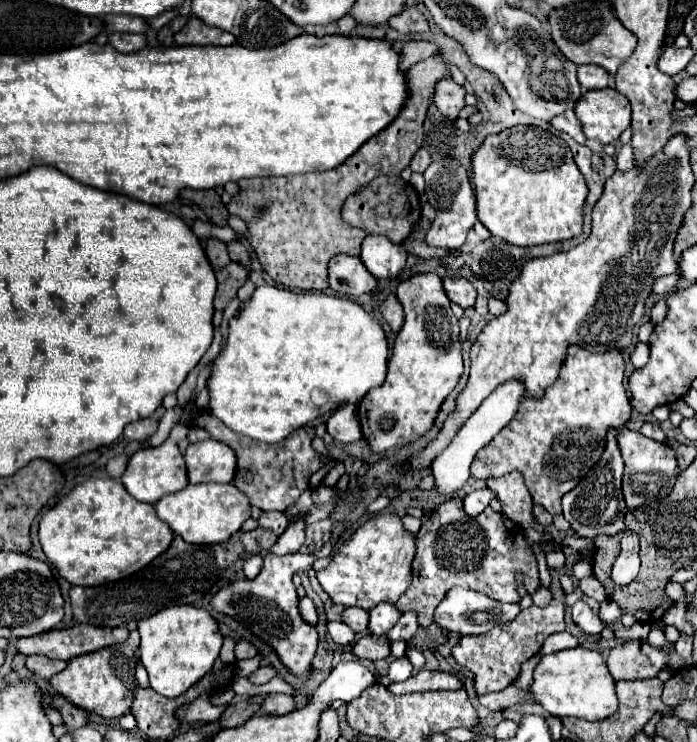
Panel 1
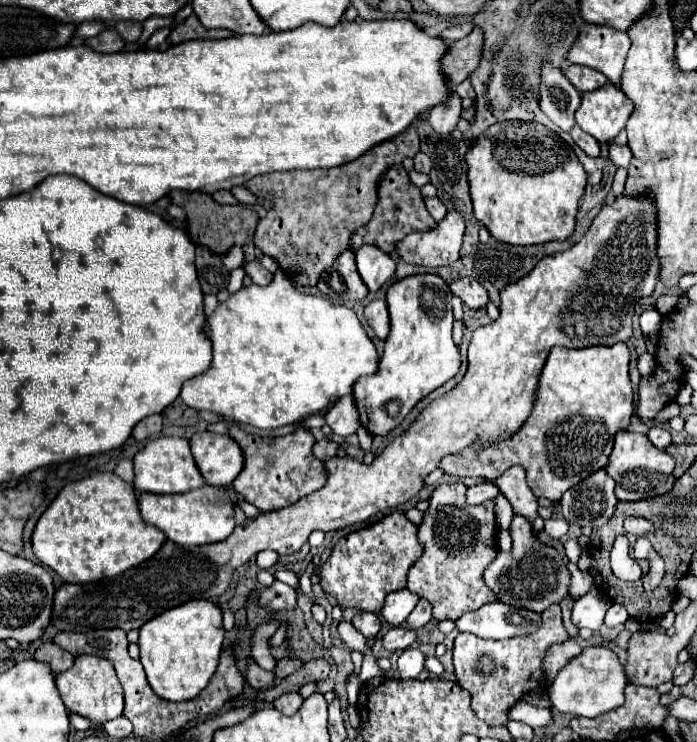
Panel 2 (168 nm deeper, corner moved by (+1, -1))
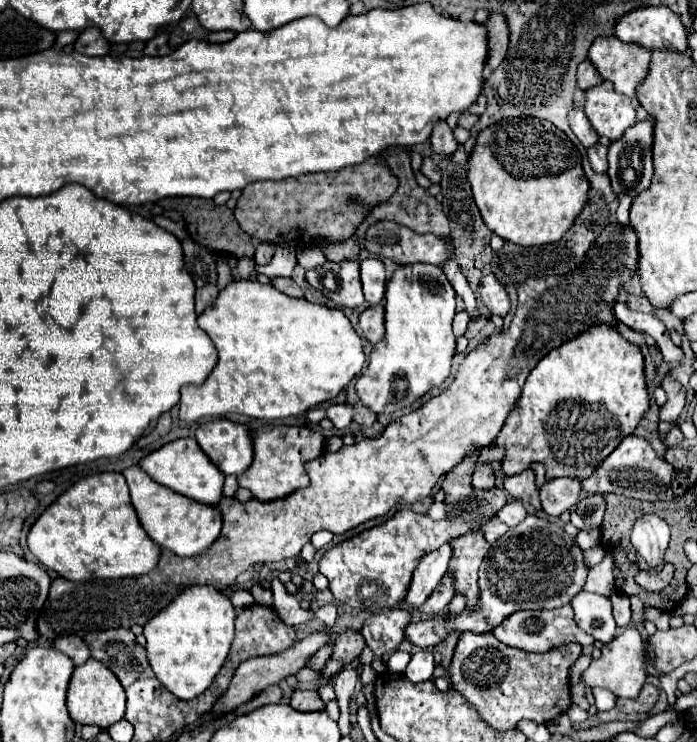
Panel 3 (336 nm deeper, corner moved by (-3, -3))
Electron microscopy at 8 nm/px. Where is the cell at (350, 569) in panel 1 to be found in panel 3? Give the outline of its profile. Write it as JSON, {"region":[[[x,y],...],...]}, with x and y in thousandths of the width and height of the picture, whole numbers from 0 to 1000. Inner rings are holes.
{"region":[[[575,686],[552,705],[538,708],[469,740],[458,756],[458,770],[469,778],[472,794],[486,813],[495,813],[506,821],[541,826],[578,810],[601,753],[638,729],[659,724],[661,710],[664,699],[621,702],[615,694]]]}

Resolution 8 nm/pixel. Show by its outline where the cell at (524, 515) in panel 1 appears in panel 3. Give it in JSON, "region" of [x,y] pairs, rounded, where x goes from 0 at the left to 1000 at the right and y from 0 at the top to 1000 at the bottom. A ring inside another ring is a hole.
{"region":[[[762,632],[725,643],[725,662],[745,675],[753,675],[759,681],[765,681],[768,686],[776,686],[776,675],[773,675],[773,659],[768,654],[768,637]]]}

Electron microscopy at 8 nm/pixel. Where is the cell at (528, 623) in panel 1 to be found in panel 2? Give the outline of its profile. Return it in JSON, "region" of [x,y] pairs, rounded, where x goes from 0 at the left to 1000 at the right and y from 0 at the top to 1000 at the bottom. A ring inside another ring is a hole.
{"region":[[[791,815],[776,826],[776,845],[773,850],[768,850],[768,856],[707,864],[681,858],[676,853],[659,853],[650,872],[650,896],[656,920],[676,934],[676,953],[681,964],[699,977],[725,977],[727,958],[750,939],[750,934],[776,929],[779,923],[776,894],[785,872],[813,861],[816,853],[808,845],[802,815]]]}

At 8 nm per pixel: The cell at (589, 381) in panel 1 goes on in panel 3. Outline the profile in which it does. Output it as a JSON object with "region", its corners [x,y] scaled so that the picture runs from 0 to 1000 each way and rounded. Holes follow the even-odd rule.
{"region":[[[851,438],[842,443],[842,449],[831,449],[831,454],[822,454],[822,460],[811,460],[799,470],[791,470],[785,481],[779,481],[759,503],[747,524],[745,543],[739,543],[739,551],[733,551],[733,562],[727,562],[727,573],[722,573],[713,592],[713,600],[727,605],[719,632],[725,640],[739,640],[759,632],[765,621],[776,621],[785,632],[785,646],[842,646],[865,616],[871,616],[894,594],[894,589],[911,581],[928,551],[931,530],[925,516],[925,481],[920,470],[897,460],[877,438]]]}

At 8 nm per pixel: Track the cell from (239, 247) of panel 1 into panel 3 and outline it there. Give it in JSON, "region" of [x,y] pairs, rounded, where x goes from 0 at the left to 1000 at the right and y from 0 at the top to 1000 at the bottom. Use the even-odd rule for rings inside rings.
{"region":[[[395,373],[395,376],[392,376],[392,387],[397,387],[403,395],[409,395],[409,398],[415,398],[415,400],[426,400],[426,403],[435,400],[432,387],[429,387],[418,373]]]}

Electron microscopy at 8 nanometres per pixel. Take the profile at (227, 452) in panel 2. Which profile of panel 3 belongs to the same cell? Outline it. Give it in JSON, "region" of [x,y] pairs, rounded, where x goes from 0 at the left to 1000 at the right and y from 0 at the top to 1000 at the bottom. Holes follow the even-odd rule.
{"region":[[[329,565],[300,567],[283,575],[280,592],[323,640],[346,640],[363,621],[360,578],[354,573]]]}

